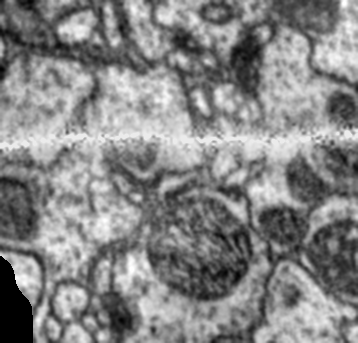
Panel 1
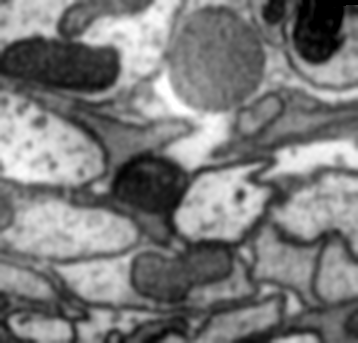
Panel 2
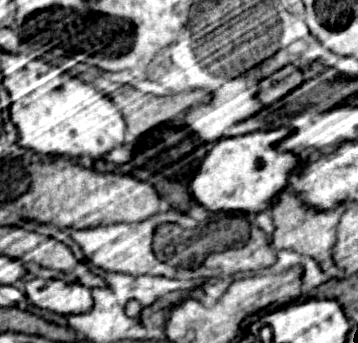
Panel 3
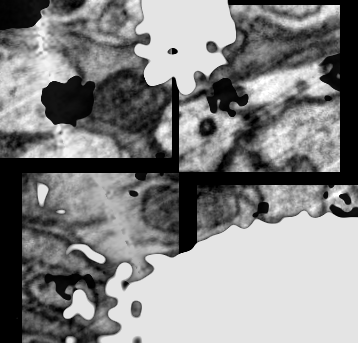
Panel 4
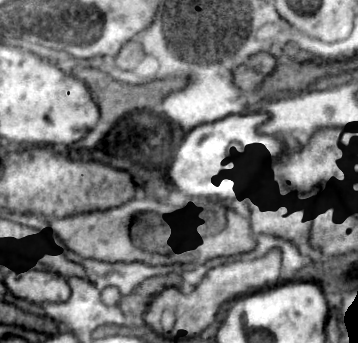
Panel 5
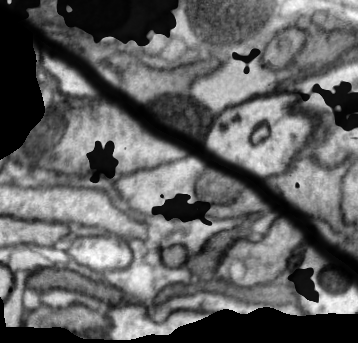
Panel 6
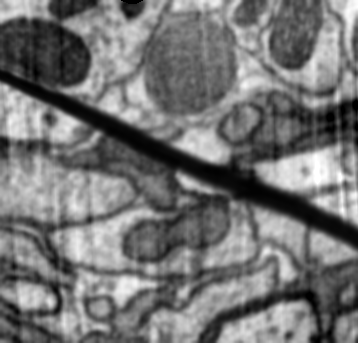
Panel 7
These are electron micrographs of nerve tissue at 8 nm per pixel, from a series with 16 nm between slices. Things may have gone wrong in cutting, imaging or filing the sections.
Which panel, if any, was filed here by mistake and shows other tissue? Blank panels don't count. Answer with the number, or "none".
1

